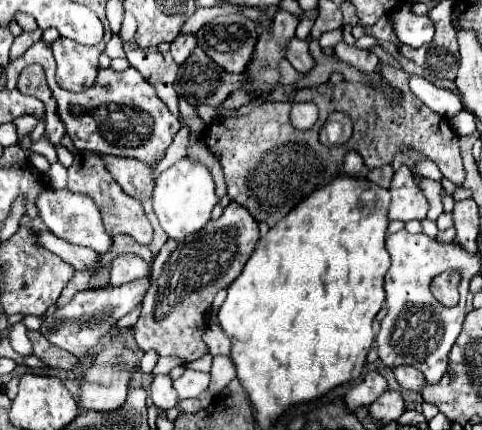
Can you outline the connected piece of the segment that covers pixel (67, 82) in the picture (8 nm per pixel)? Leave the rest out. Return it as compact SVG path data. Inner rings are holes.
M108 24L108 34L104 36L102 44L98 46L82 46L66 38L58 38L52 44L54 58L58 64L56 70L56 82L66 90L86 90L90 84L96 82L98 76L98 58L106 46L106 42L112 38L112 30Z

